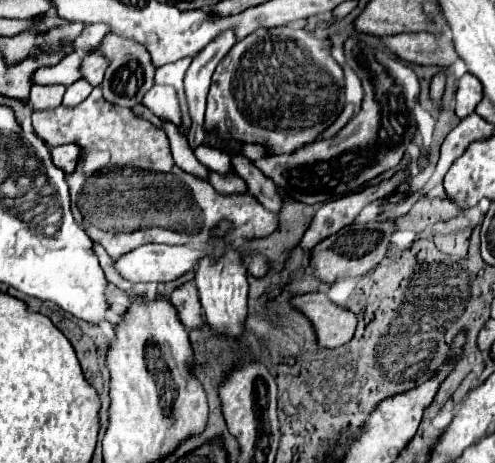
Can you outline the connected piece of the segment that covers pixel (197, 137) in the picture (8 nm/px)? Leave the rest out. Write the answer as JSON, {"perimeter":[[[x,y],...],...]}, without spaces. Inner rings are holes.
{"perimeter":[[[226,29],[226,33],[214,37],[214,41],[210,41],[210,45],[206,45],[206,49],[202,49],[202,53],[198,53],[194,57],[192,65],[186,71],[184,87],[186,87],[190,117],[192,117],[192,127],[188,133],[188,145],[192,151],[206,137],[206,133],[202,131],[202,125],[204,125],[204,109],[206,109],[210,77],[212,77],[216,65],[222,61],[222,57],[234,45],[234,41],[236,41],[234,33],[230,33],[230,29]]]}

